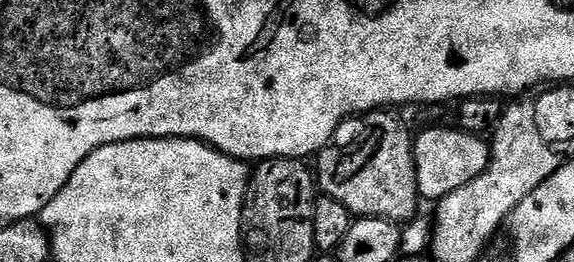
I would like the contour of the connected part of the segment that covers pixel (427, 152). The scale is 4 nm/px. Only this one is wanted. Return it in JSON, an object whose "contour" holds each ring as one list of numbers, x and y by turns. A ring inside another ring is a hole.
{"contour":[[458,126,427,128,415,136,415,165,419,178,419,195,438,202,453,190,473,182,487,168,491,160,490,143,482,135]]}

